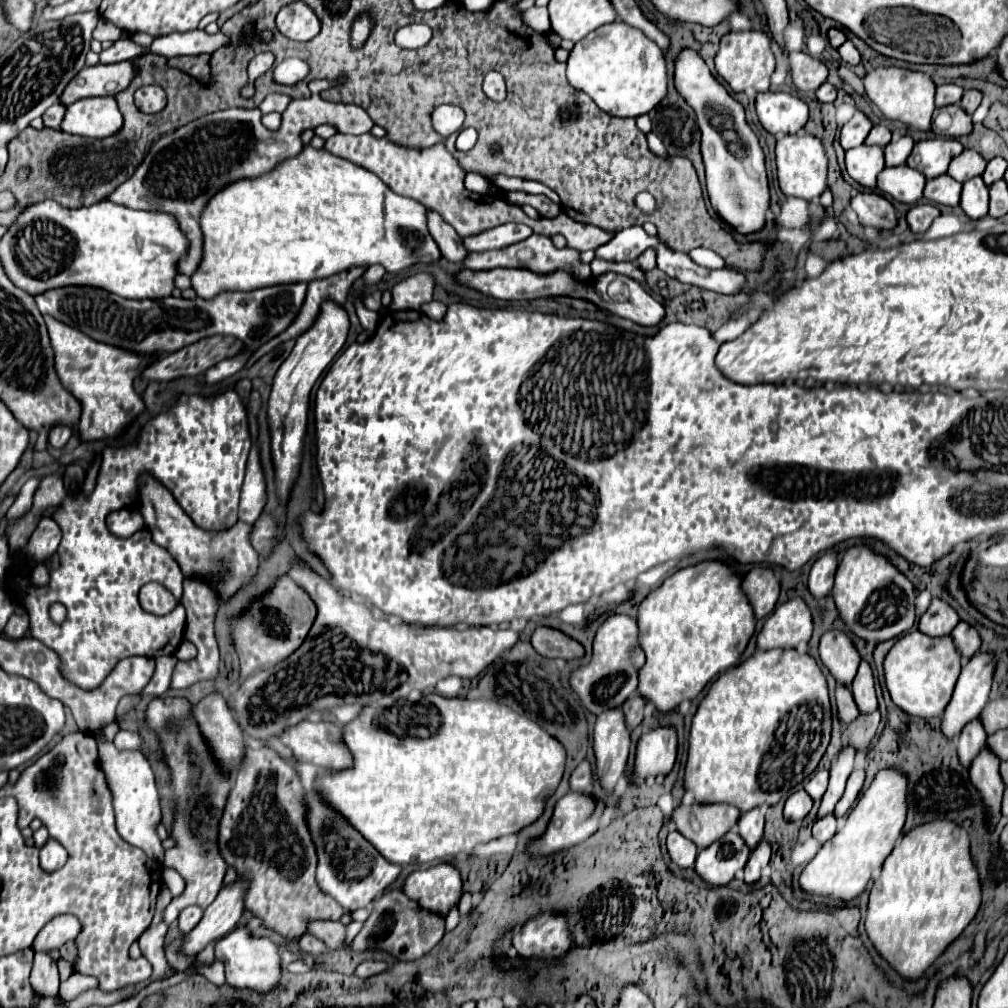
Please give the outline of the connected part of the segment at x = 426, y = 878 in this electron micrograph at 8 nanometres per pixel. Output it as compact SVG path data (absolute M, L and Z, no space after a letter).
M436 864L412 872L404 882L404 892L422 908L446 918L450 908L458 906L462 898L462 878L454 866Z

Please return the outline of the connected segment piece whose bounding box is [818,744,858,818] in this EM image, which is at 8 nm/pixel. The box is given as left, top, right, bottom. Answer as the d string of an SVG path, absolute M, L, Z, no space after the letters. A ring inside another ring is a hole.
M844 746L840 752L838 752L838 758L836 762L832 764L830 768L830 784L828 784L828 790L826 794L822 796L822 804L820 804L820 812L818 812L818 818L822 818L824 814L830 814L834 812L834 806L838 802L838 798L842 796L844 792L844 786L846 786L846 780L852 772L852 766L854 766L854 758L856 758L858 750L854 746Z

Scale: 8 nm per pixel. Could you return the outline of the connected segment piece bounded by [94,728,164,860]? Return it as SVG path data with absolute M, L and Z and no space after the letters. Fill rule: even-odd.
M102 728L94 732L98 736L98 748L100 748L100 760L102 768L108 778L108 786L114 796L114 810L116 810L116 828L122 840L128 844L144 850L148 858L162 860L164 848L162 842L156 834L156 826L162 820L162 810L160 810L160 798L158 790L154 784L154 772L150 768L150 762L140 750L118 750L114 742L108 742L102 736Z

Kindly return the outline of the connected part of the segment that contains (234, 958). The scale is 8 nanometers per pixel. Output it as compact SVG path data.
M240 926L232 930L232 934L224 936L216 942L216 958L226 966L226 982L234 988L254 990L258 994L270 994L278 988L282 976L282 962L278 946L270 938L252 938L248 934L248 926Z

